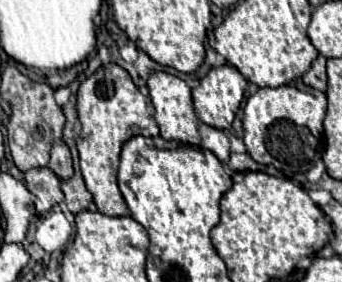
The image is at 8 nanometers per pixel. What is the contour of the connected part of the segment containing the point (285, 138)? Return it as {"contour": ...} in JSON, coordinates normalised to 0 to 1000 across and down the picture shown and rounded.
{"contour":[[[830,298],[813,312],[754,312],[749,333],[737,333],[713,376],[713,511],[725,525],[725,546],[754,582],[795,582],[813,603],[825,603],[842,624],[860,617],[895,617],[906,589],[918,582],[918,553],[942,511],[942,426],[953,411],[953,340],[947,326],[883,305],[877,319],[860,298]]]}

